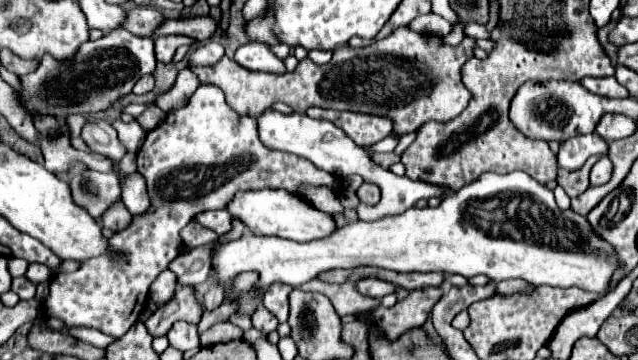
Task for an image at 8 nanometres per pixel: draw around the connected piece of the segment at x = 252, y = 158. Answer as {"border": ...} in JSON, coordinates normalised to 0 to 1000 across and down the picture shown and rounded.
{"border":[[[315,231],[296,286],[274,308],[265,314],[246,358],[230,369],[227,397],[221,403],[215,425],[215,464],[218,481],[230,503],[230,536],[237,553],[237,575],[221,592],[208,597],[205,619],[183,642],[171,669],[193,703],[193,725],[177,731],[168,725],[168,714],[152,714],[143,725],[133,725],[121,753],[114,758],[96,758],[80,775],[77,797],[77,825],[67,842],[67,869],[77,881],[92,881],[102,892],[102,903],[136,903],[146,914],[155,914],[165,931],[174,936],[190,936],[199,925],[199,914],[215,892],[215,875],[230,853],[230,814],[234,792],[240,775],[265,742],[265,731],[284,703],[287,664],[284,664],[284,636],[306,603],[312,586],[324,581],[356,581],[368,536],[375,531],[397,531],[397,525],[450,525],[456,536],[466,536],[466,519],[472,508],[487,508],[487,514],[509,514],[522,525],[525,492],[519,481],[506,481],[494,469],[484,447],[475,447],[472,436],[462,436],[456,425],[444,419],[428,419],[409,403],[403,381],[403,331],[400,325],[381,325],[371,319],[356,297],[350,281],[350,253],[340,236],[331,231]]]}

